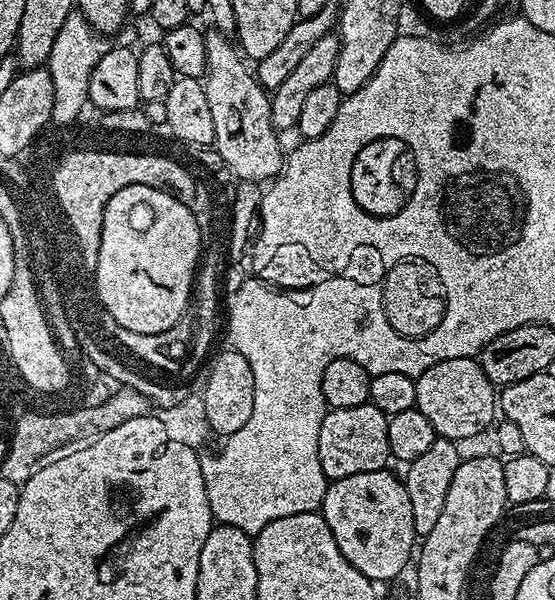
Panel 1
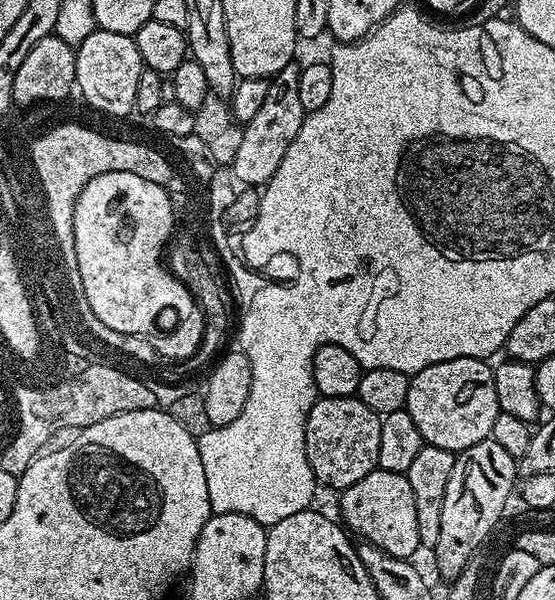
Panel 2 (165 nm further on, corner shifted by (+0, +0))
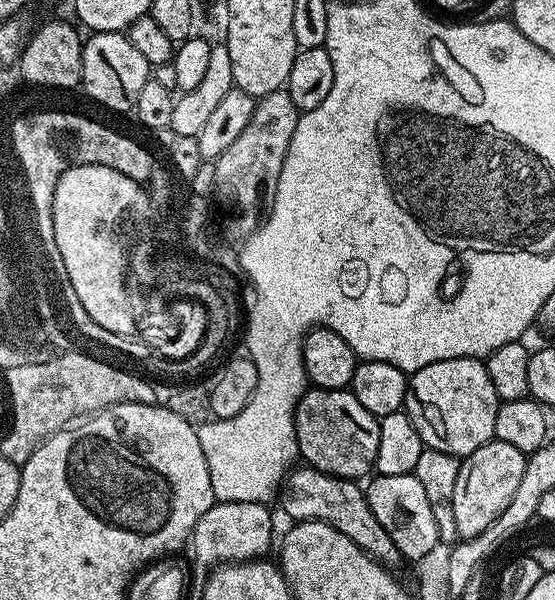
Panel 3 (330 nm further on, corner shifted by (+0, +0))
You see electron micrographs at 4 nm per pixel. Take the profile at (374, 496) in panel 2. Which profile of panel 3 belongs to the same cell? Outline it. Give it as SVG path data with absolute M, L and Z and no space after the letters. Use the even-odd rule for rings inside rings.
M376 474L368 482L366 495L370 510L374 518L382 522L382 530L390 534L394 546L398 546L400 555L405 561L408 559L410 562L417 562L440 543L438 522L434 522L434 510L430 510L426 490L422 490L422 482L418 482L415 474L398 474L397 476Z

